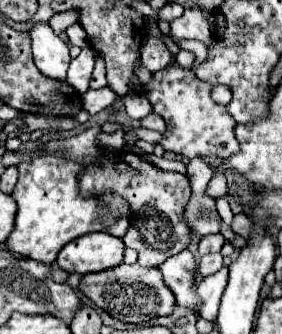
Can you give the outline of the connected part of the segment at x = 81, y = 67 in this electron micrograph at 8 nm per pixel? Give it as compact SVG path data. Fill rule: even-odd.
M83 48L81 54L71 60L67 72L67 84L73 86L79 94L85 94L89 88L93 66L95 66L95 52L91 48Z

